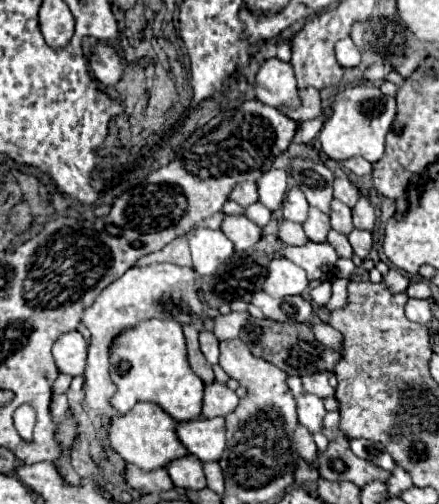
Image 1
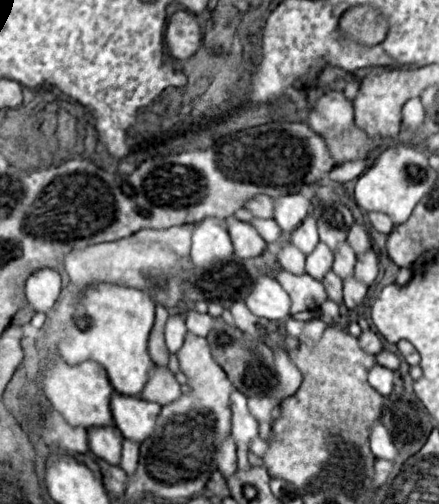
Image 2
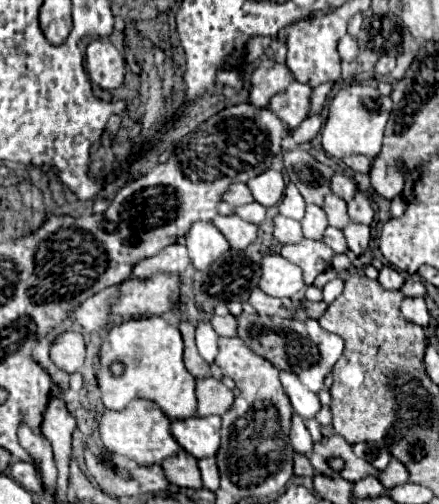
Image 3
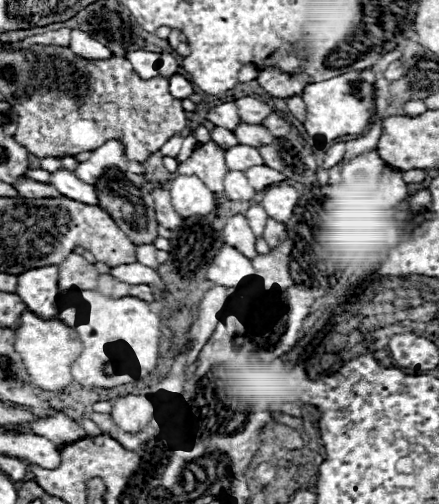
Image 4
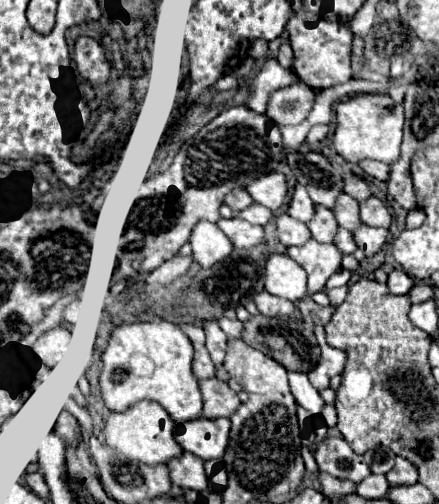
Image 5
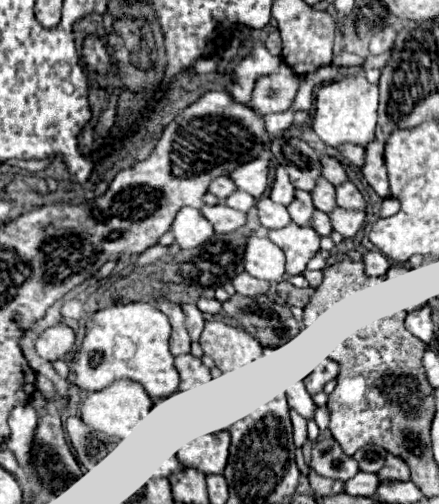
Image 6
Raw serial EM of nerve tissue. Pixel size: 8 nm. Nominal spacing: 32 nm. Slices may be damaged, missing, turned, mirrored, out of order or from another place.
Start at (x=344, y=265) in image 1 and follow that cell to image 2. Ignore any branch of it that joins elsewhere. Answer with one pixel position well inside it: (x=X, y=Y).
(x=329, y=310)

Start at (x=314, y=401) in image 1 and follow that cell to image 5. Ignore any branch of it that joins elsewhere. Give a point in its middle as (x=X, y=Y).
(x=304, y=393)

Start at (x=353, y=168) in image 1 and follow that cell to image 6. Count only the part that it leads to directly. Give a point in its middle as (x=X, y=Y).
(x=355, y=154)

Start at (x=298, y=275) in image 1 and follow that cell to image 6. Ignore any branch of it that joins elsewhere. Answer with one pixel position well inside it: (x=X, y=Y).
(x=265, y=261)

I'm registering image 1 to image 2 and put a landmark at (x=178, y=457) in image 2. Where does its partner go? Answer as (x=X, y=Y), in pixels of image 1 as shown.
(x=257, y=458)

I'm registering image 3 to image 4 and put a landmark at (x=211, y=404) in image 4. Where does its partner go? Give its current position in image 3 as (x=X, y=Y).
(x=69, y=272)

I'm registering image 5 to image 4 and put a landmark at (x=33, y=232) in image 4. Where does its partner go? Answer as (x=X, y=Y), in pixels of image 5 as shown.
(x=267, y=441)

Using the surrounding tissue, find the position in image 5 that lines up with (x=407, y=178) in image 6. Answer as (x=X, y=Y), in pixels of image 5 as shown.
(x=431, y=191)

